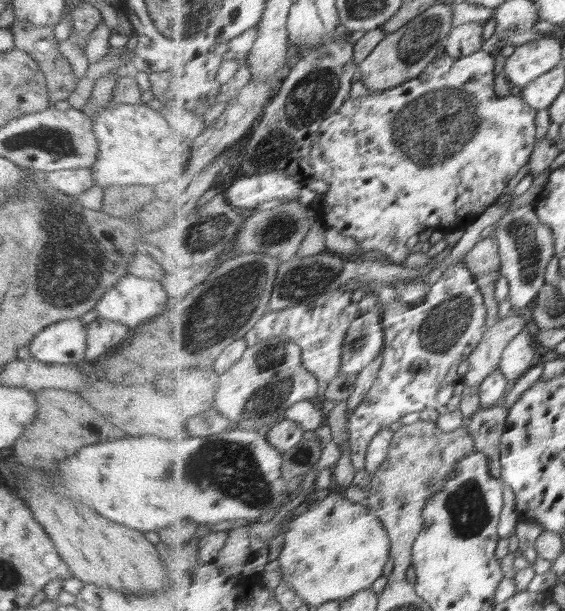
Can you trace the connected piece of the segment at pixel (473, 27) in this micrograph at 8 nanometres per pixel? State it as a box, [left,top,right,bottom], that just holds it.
[446,22,485,60]

